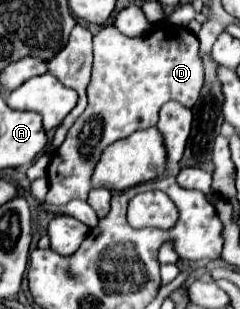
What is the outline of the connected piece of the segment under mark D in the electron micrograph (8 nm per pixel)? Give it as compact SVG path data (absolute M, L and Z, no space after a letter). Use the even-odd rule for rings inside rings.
M112 25L102 27L102 31L94 37L94 71L92 71L92 81L88 85L88 107L76 119L74 127L70 127L64 143L56 149L56 155L52 155L52 161L48 165L50 189L46 195L46 205L62 207L72 199L86 201L90 191L90 177L94 165L100 161L102 151L114 141L120 141L138 129L154 127L158 123L158 111L166 101L178 101L184 107L192 107L198 101L202 81L204 73L202 73L202 61L198 57L198 39L192 31L170 25L154 29L154 33L150 33L148 37L130 39L118 33L118 29L114 29Z

